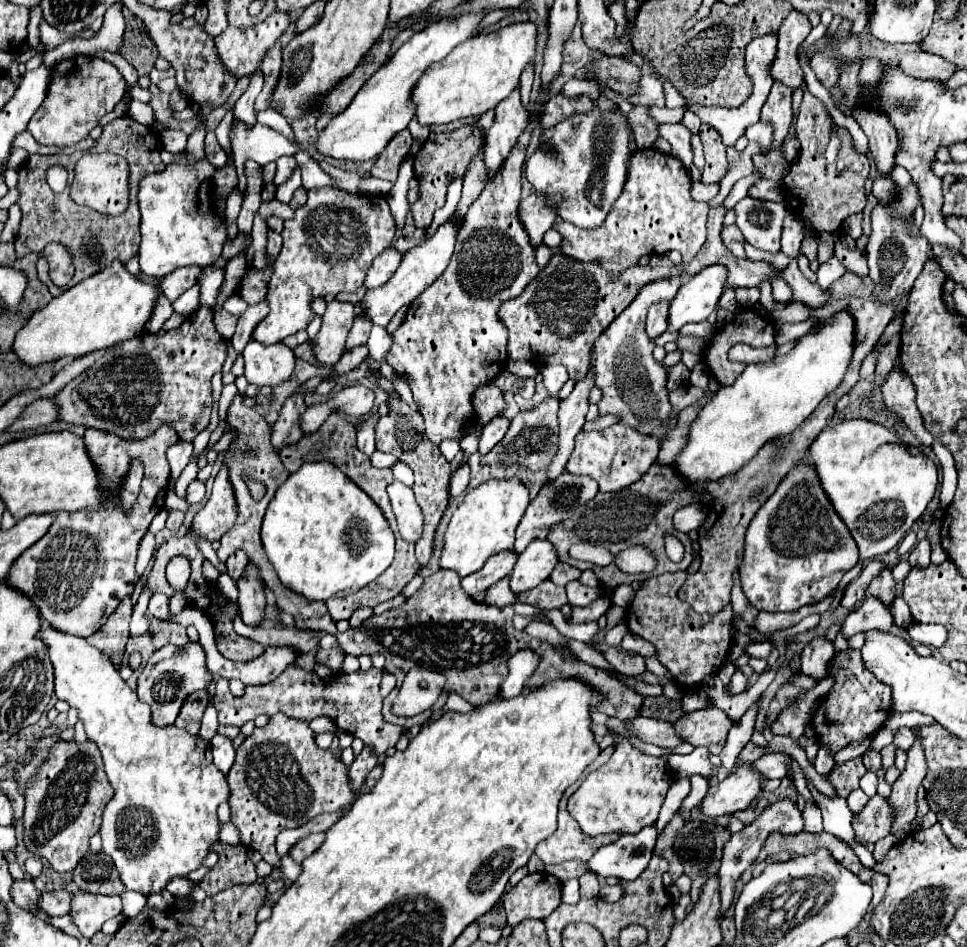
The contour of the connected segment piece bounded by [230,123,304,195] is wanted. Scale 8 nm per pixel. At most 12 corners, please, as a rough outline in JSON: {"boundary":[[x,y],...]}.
{"boundary":[[256,123],[232,125],[234,165],[242,195],[246,159],[264,167],[304,149]]}

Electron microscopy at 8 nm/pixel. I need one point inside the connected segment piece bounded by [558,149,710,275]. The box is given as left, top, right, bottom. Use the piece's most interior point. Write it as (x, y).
(656, 213)

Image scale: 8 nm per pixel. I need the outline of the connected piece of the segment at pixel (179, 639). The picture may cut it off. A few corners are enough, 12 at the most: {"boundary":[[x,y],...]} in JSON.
{"boundary":[[150,619],[156,649],[168,643],[182,647],[188,641],[180,623]]}

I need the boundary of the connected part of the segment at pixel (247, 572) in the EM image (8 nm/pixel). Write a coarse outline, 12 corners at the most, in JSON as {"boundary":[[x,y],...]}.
{"boundary":[[254,563],[236,581],[246,625],[260,625],[266,597]]}

